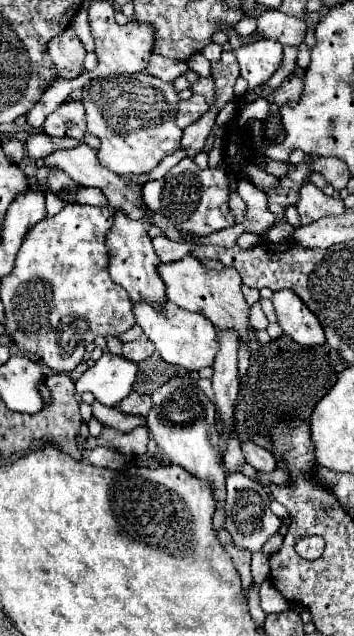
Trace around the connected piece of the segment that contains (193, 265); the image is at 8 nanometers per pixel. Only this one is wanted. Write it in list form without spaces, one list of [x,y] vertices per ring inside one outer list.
[[[185,256],[183,260],[171,264],[159,264],[159,274],[167,286],[167,298],[183,310],[199,312],[213,322],[219,330],[235,330],[239,344],[249,344],[249,354],[255,356],[261,348],[255,328],[249,320],[249,306],[241,294],[241,276],[233,268],[223,270],[207,270],[197,258]]]

